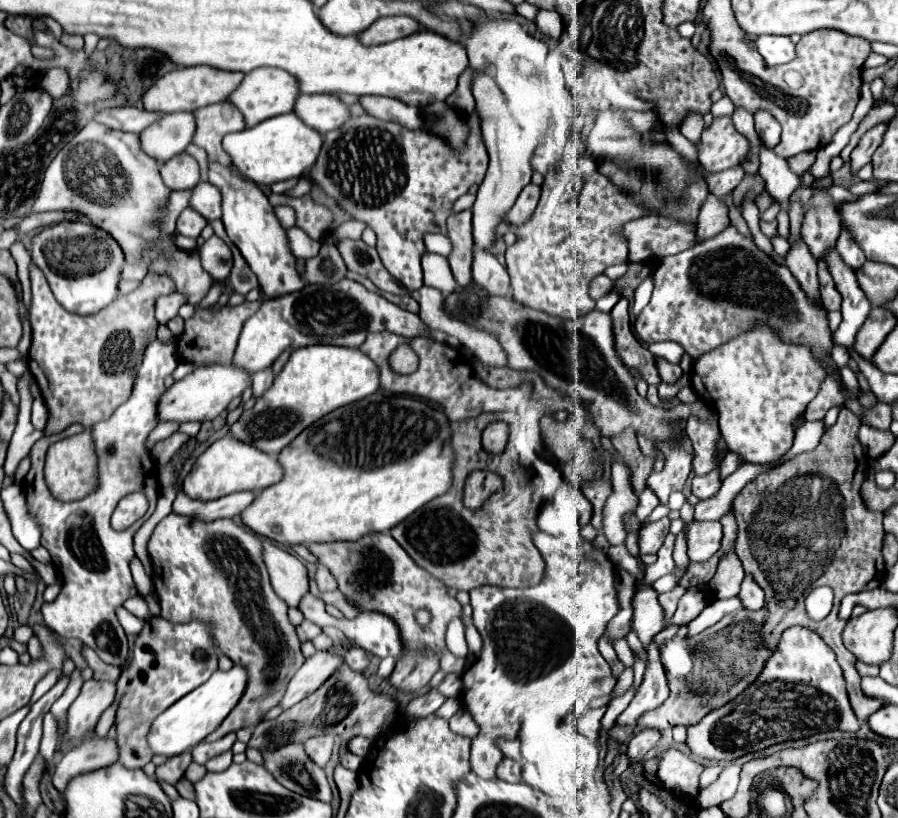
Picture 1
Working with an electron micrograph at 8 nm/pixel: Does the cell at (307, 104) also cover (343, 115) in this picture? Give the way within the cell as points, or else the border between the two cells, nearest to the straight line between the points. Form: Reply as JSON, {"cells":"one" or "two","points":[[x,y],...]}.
{"cells":"one","points":[[316,104]]}

